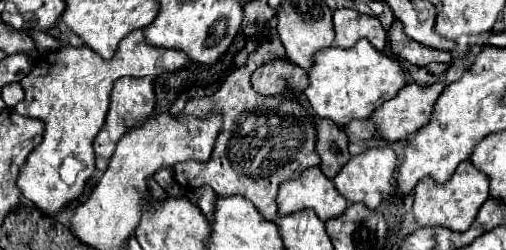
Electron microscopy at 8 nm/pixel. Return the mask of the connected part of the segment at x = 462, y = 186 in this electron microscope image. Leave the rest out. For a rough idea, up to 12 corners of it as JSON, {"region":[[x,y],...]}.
{"region":[[465,160],[439,184],[415,186],[419,226],[467,230],[489,180]]}

